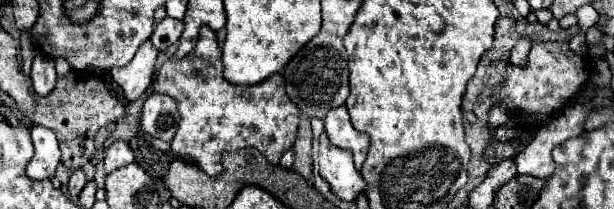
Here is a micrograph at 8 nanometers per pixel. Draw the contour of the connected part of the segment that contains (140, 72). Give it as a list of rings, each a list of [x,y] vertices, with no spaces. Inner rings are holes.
[[[144,41],[128,65],[110,69],[112,79],[122,87],[128,101],[138,99],[154,83],[156,61],[158,61],[158,51],[154,49],[154,45],[150,45],[150,41]]]

